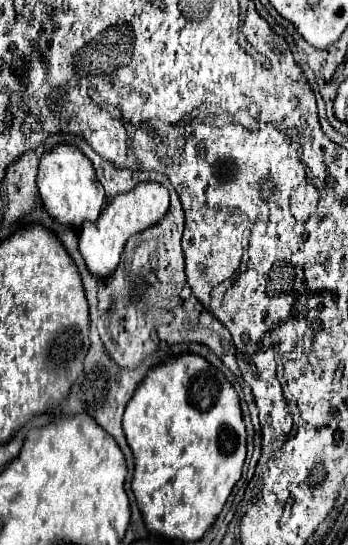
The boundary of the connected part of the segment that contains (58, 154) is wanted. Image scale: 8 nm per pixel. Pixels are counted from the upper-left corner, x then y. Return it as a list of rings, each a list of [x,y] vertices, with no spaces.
[[[56,145],[52,151],[42,155],[38,167],[38,191],[46,211],[60,223],[80,227],[84,221],[96,221],[104,207],[104,189],[96,179],[96,171],[90,159],[74,145]]]

